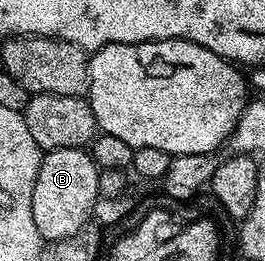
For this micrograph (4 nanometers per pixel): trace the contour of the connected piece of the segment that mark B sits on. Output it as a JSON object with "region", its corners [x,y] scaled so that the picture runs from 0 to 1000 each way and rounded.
{"region":[[[192,567],[162,594],[151,651],[136,667],[136,713],[121,713],[121,835],[136,851],[136,881],[162,923],[272,912],[287,881],[343,854],[355,793],[377,782],[370,743],[374,636],[325,567]]]}

